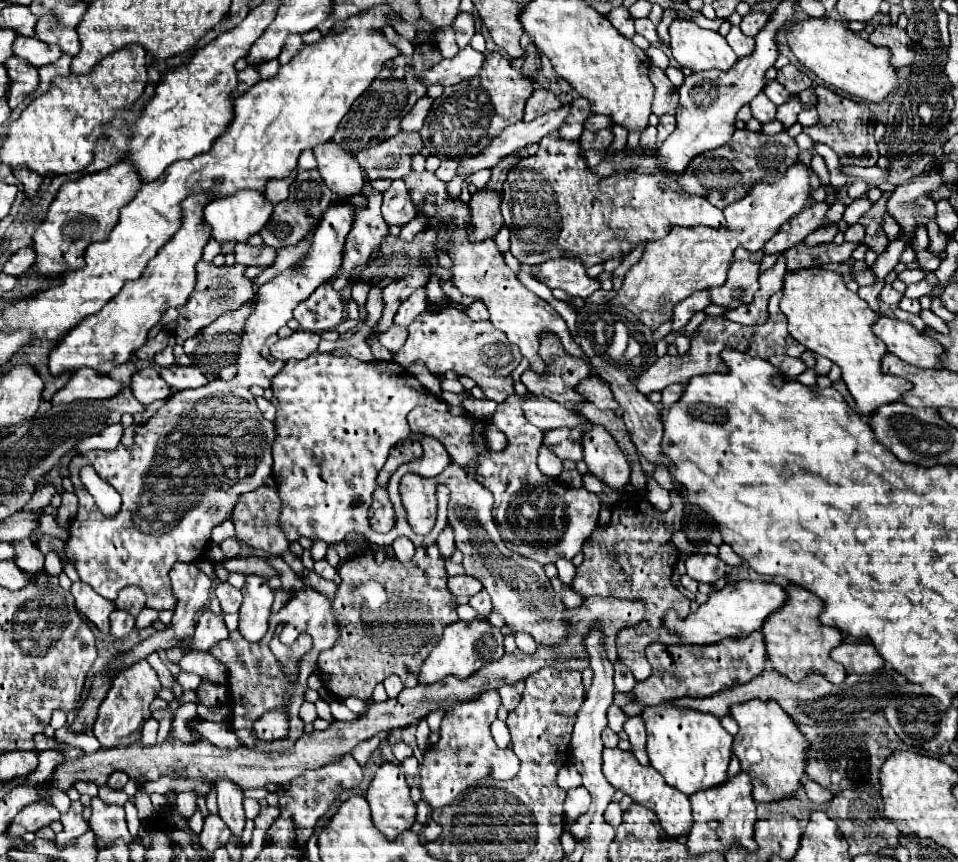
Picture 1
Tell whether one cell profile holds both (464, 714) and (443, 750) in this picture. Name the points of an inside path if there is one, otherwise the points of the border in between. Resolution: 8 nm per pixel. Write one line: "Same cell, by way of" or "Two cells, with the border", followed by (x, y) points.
Same cell, by way of (454, 714)

